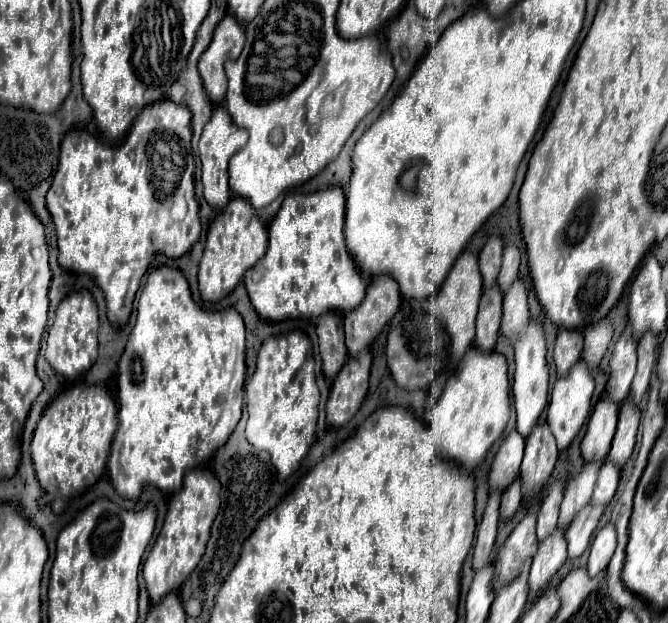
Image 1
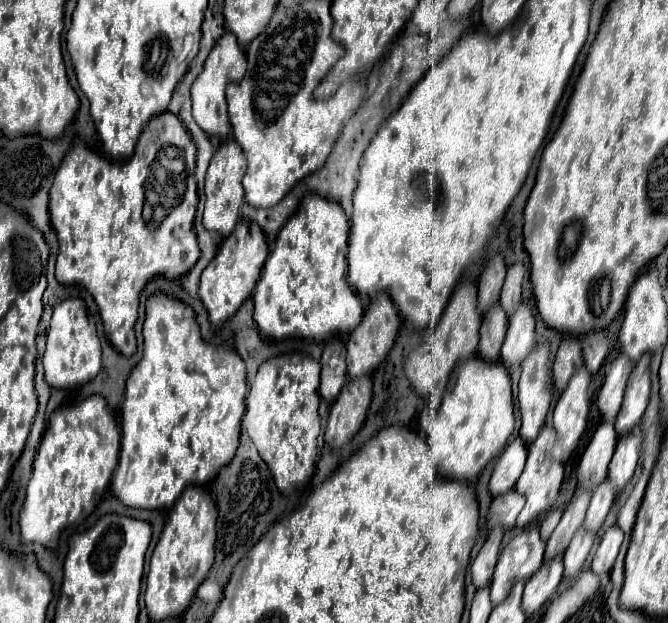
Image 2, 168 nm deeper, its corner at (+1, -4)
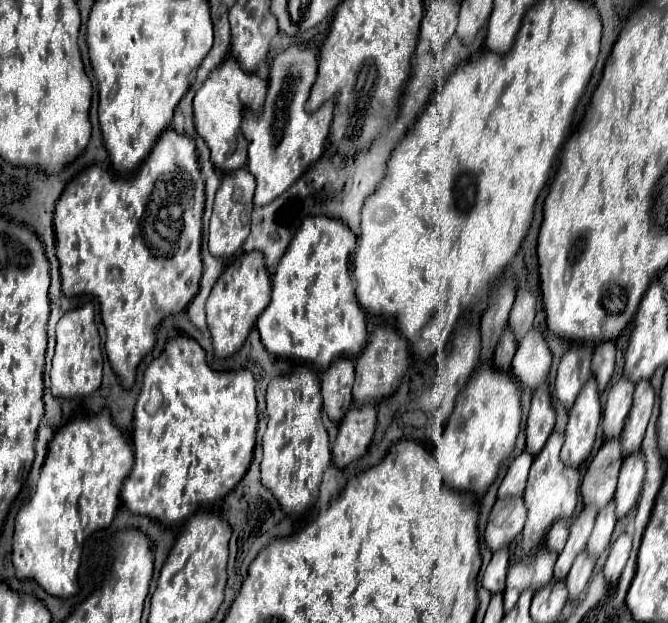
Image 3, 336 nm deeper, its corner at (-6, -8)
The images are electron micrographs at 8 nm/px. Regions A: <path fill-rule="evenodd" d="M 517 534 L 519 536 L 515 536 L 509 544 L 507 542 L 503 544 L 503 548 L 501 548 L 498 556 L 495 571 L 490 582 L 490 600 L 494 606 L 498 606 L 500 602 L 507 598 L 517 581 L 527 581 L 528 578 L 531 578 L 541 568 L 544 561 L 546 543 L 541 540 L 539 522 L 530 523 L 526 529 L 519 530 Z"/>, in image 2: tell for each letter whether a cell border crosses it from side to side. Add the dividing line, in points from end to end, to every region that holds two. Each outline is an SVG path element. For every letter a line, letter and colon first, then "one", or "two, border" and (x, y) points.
A: one

